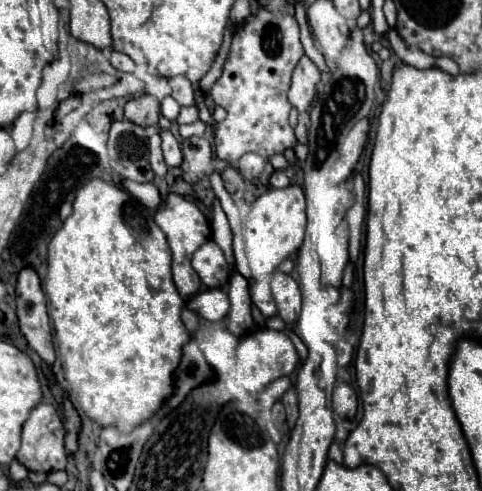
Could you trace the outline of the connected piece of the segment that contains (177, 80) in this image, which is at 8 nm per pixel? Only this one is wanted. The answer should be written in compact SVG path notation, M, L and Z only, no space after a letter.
M175 76L169 80L171 86L171 96L181 104L181 106L193 106L195 104L195 94L193 94L193 84L183 78L183 76Z

